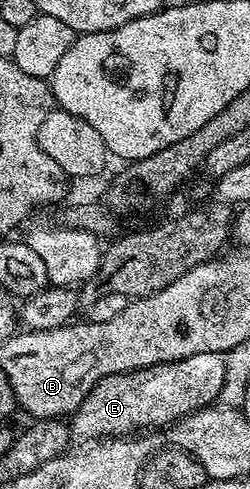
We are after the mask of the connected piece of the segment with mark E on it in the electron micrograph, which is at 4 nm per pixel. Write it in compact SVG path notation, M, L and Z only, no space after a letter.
M199 354L182 360L154 364L150 368L122 372L98 380L98 384L82 400L70 418L73 435L84 440L105 436L132 436L143 426L171 427L195 410L203 410L215 403L226 380L223 354Z

